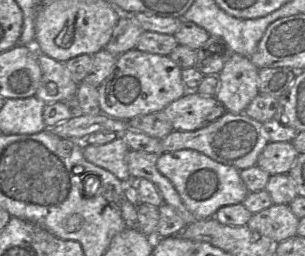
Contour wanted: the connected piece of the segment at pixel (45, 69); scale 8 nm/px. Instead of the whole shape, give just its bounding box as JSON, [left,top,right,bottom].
[36,50,78,104]

